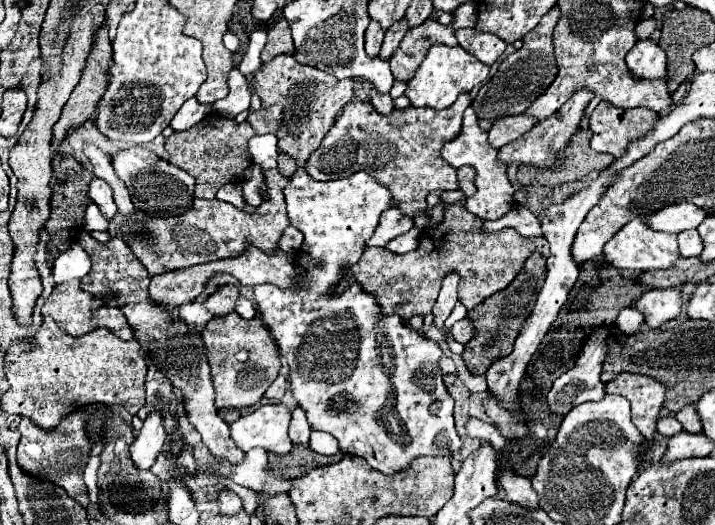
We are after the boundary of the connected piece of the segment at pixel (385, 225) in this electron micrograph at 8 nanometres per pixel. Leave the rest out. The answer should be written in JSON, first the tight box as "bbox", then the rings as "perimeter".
{"bbox":[365,207,413,247],"perimeter":[[[389,207],[381,213],[379,225],[373,233],[373,237],[365,243],[365,247],[383,247],[387,241],[391,241],[397,235],[407,233],[413,227],[413,219],[403,215],[397,207]]]}

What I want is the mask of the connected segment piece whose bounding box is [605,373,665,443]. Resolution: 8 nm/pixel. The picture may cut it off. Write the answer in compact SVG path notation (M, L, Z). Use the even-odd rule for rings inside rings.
M619 373L615 379L605 383L605 393L621 395L631 403L633 423L645 441L651 443L655 437L655 423L665 401L665 387L647 375Z

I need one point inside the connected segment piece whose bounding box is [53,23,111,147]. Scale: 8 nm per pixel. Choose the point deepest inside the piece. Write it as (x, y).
(81, 105)

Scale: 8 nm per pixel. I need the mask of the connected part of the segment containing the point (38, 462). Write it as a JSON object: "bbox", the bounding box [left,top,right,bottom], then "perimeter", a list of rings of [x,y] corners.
{"bbox":[17,413,91,507],"perimeter":[[[71,413],[69,417],[63,419],[59,433],[57,431],[39,431],[29,419],[21,417],[21,423],[17,425],[21,439],[19,439],[19,447],[17,447],[17,463],[19,467],[27,473],[33,475],[37,479],[45,479],[49,483],[55,483],[59,487],[63,487],[67,491],[67,495],[71,495],[71,499],[79,501],[83,507],[89,505],[89,497],[87,497],[87,489],[83,485],[83,469],[87,465],[87,455],[91,451],[91,441],[87,439],[85,433],[85,413]]]}

